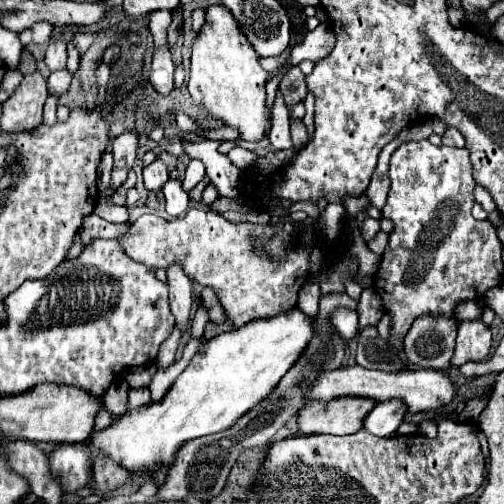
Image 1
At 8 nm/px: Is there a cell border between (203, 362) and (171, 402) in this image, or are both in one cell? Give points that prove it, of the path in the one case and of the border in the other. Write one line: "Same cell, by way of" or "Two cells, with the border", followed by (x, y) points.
Same cell, by way of (192, 385)

